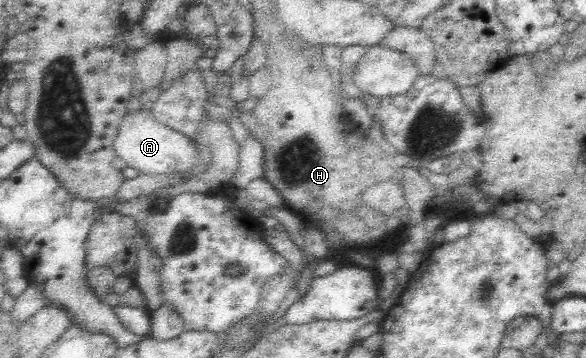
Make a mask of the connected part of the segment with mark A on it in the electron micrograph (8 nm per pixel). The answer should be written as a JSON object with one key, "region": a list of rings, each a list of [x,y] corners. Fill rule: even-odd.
{"region":[[[147,107],[124,115],[114,139],[113,157],[145,175],[189,173],[199,169],[200,164],[200,153],[186,135],[162,125]]]}

